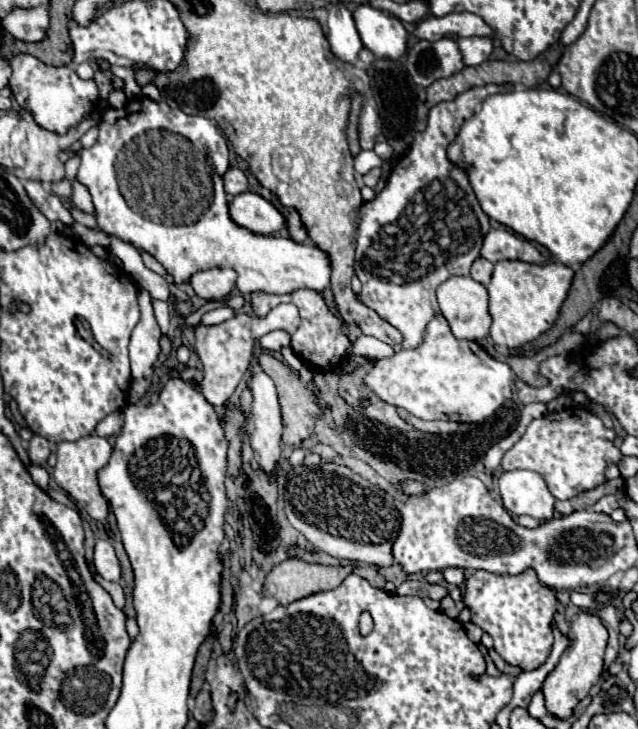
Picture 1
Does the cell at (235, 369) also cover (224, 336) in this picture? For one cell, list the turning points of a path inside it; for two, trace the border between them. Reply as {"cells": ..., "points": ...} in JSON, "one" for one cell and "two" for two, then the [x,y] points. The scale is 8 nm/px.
{"cells":"one","points":[[229,369],[213,341]]}

